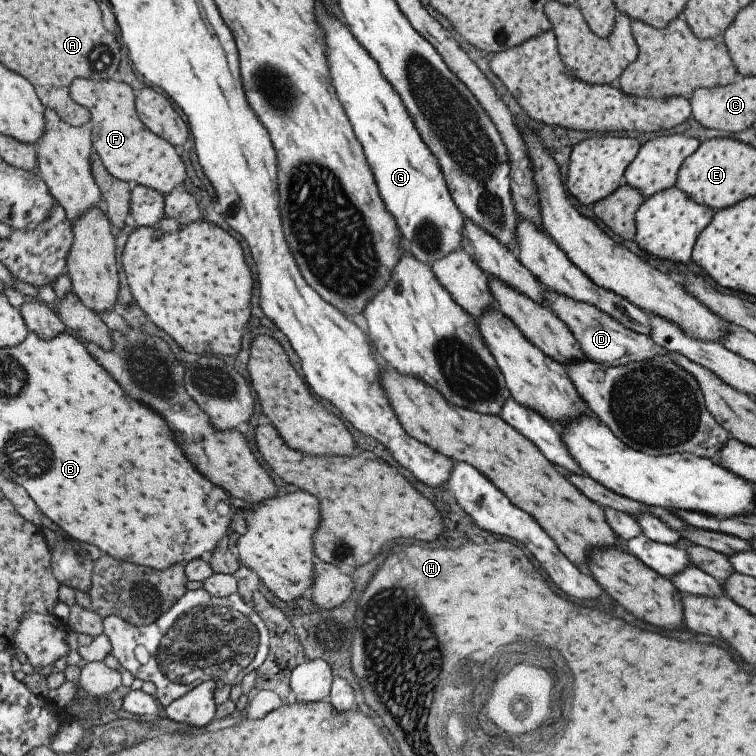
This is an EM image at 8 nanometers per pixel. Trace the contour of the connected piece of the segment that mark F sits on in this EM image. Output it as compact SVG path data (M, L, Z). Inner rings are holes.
M77 77L71 81L68 94L72 101L85 107L90 112L90 139L92 150L98 154L104 169L117 180L125 181L128 184L143 185L156 190L160 195L169 194L173 189L181 187L181 182L185 180L185 170L183 170L183 158L177 155L175 148L160 136L153 134L142 122L134 107L135 93L122 81L109 79L82 79Z

